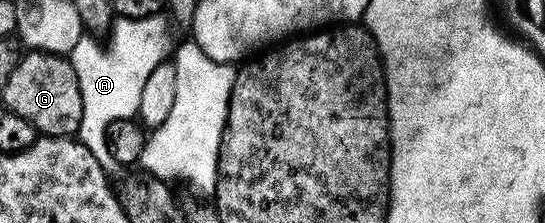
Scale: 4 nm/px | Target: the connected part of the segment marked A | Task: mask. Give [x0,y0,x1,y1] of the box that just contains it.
[69,16,138,173]

